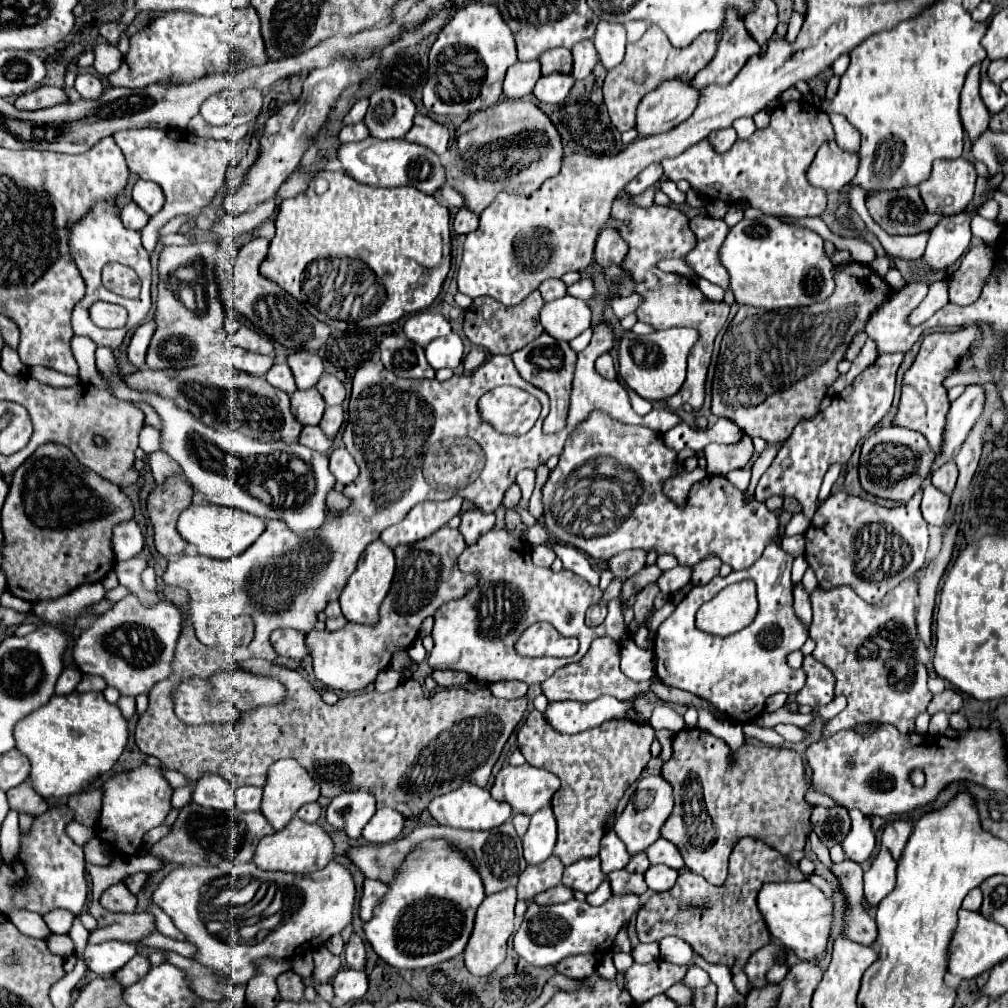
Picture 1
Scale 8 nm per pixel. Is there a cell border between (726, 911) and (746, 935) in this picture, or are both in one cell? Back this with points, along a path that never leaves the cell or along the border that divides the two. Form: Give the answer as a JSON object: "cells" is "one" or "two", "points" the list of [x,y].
{"cells":"one","points":[[732,924],[743,923]]}

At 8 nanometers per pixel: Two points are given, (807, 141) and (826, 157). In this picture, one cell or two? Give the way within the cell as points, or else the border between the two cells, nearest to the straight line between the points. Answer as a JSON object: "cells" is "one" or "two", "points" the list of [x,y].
{"cells":"two","points":[[827,192],[810,185],[806,173],[818,149],[824,143],[835,140]]}

